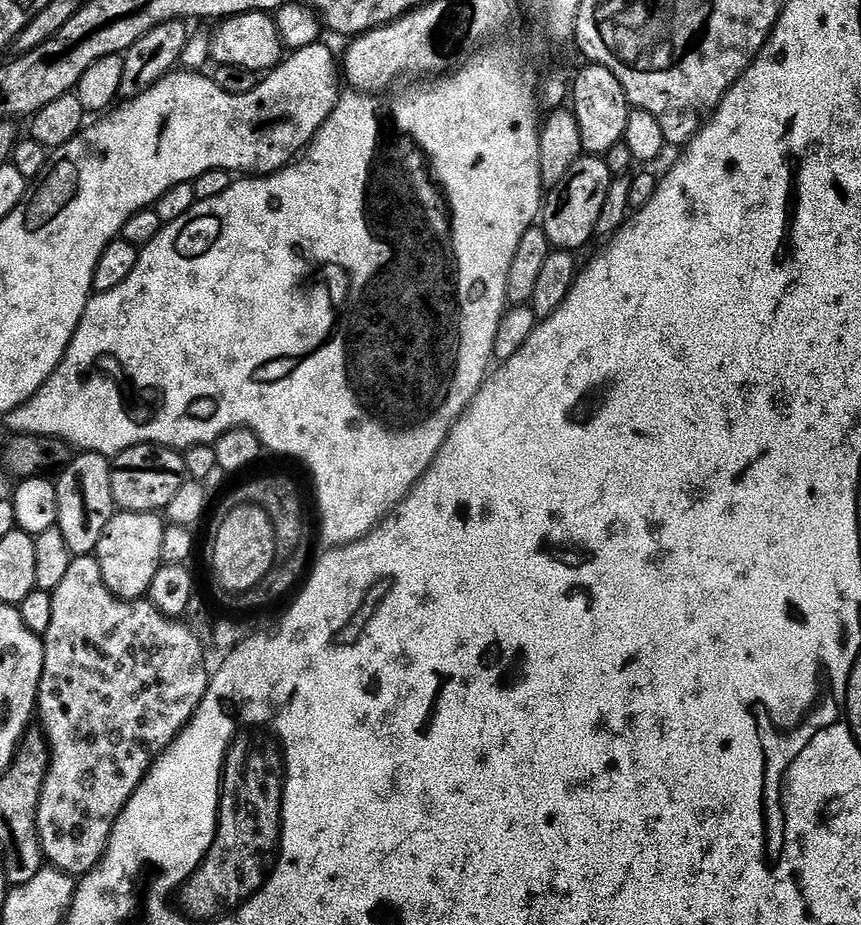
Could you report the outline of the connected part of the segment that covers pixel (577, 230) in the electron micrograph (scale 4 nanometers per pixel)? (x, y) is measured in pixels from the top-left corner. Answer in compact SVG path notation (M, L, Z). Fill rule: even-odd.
M581 154L578 162L566 170L566 175L557 184L551 185L542 204L542 227L549 245L556 250L575 250L588 239L596 236L595 226L602 206L606 203L614 173L608 169L607 159L591 154Z

